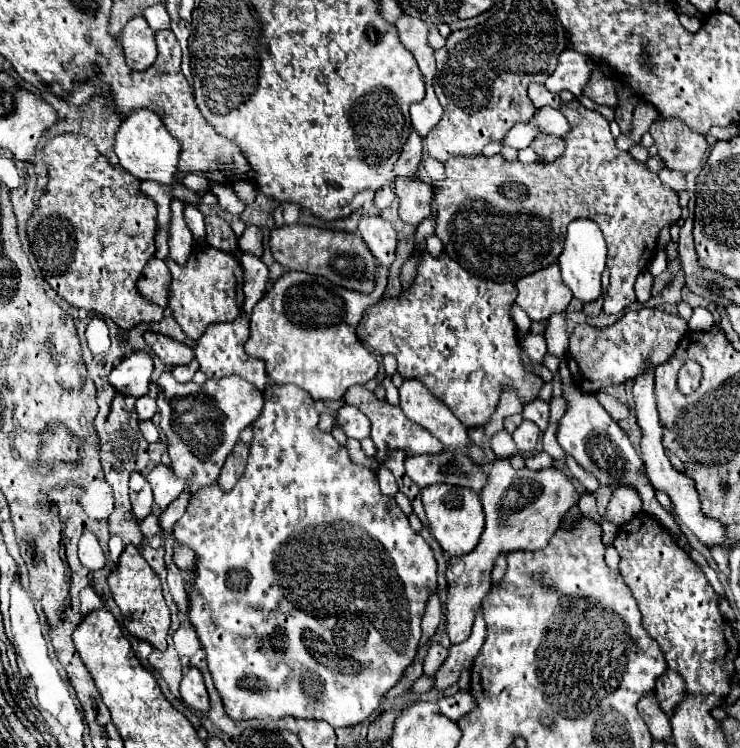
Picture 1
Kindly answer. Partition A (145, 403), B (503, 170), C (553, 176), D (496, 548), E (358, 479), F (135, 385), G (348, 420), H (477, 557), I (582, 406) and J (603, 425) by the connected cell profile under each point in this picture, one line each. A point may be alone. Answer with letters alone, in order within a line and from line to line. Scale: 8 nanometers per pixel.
A
B C
D H
E
F
G
I J

